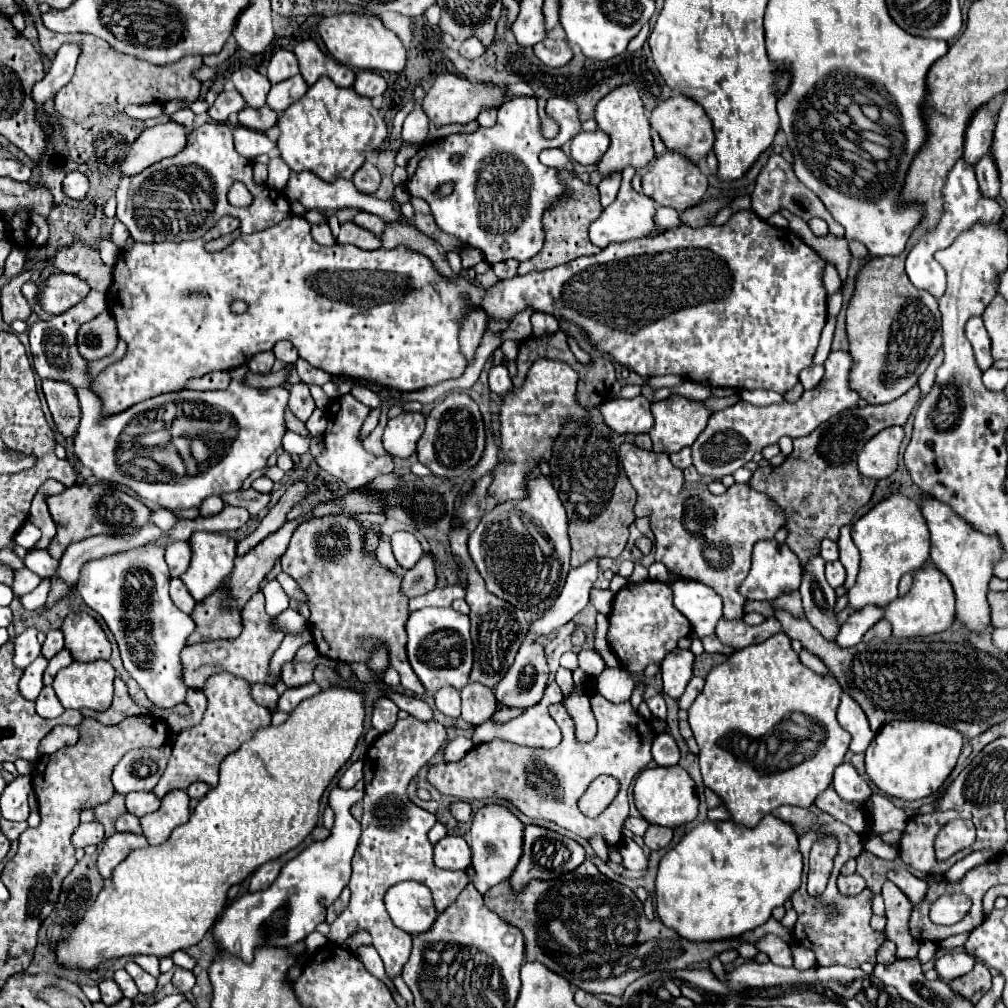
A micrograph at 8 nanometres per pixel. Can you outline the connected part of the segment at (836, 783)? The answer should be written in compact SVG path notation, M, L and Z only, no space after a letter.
M841 764L833 776L833 788L845 802L867 802L871 798L871 788L867 782L857 774L851 764Z

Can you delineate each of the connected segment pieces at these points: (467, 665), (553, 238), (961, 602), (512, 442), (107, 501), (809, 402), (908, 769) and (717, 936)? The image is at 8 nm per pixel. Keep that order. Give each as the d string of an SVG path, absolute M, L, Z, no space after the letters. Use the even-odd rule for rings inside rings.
M421 608L409 616L405 628L409 634L409 662L429 694L435 694L443 686L455 686L457 690L461 690L469 682L469 672L473 664L469 616L453 608Z
M557 170L557 174L559 174L561 184L565 184L565 196L561 196L561 200L555 200L553 208L545 210L545 216L543 216L545 244L543 244L539 254L535 254L531 260L527 260L527 262L523 262L519 266L519 274L527 274L531 270L555 268L555 266L567 264L567 262L571 262L571 260L575 260L579 256L601 252L601 248L597 248L589 240L589 226L603 212L603 208L599 204L599 190L597 190L597 186L593 186L589 182L583 182L571 170Z
M933 496L921 498L921 512L931 532L931 562L949 578L957 596L955 620L967 632L977 632L977 634L985 632L991 626L991 608L987 602L987 592L989 592L989 580L993 578L993 564L1005 556L1001 540L977 532L977 528L965 524L965 520L961 520L949 508L949 504L941 504Z
M541 358L537 360L527 380L521 388L515 388L513 394L503 398L501 406L501 448L505 450L505 462L495 466L495 476L489 486L489 492L493 494L493 500L507 502L517 500L525 496L523 482L527 478L527 472L539 464L541 458L549 460L551 446L555 436L561 430L561 424L567 418L581 418L585 416L585 408L575 402L575 388L577 388L577 374L559 360Z
M75 484L71 488L65 488L59 496L47 498L49 512L53 516L53 522L57 526L57 534L51 540L47 552L61 560L65 548L71 542L85 540L89 536L107 534L107 532L133 532L135 528L143 528L145 524L151 524L151 510L141 504L139 500L131 498L129 494L109 486L109 484Z
M833 350L825 360L825 376L821 384L813 390L805 390L803 396L791 404L771 404L765 408L755 408L749 402L739 400L735 406L729 406L721 412L713 412L709 418L707 428L699 434L699 438L691 446L693 466L701 476L721 480L727 474L733 474L737 468L745 466L753 454L761 452L765 446L779 442L781 436L799 438L811 434L819 424L829 420L831 416L855 408L861 396L849 388L849 372L853 368L853 358L847 350Z
M923 720L889 722L873 738L865 752L865 770L869 780L887 796L901 800L921 800L935 794L957 764L963 748L963 736L947 726Z
M767 814L755 828L743 828L731 820L711 822L705 820L697 824L683 840L669 850L657 872L657 916L667 928L673 928L683 940L689 942L717 942L733 940L771 918L773 908L785 906L793 892L801 886L803 856L799 852L799 842L795 830L783 820Z

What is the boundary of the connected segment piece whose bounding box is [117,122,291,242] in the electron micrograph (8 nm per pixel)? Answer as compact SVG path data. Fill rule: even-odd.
M209 122L201 128L195 128L189 132L187 148L183 152L125 178L117 188L117 218L125 222L135 242L197 240L223 216L239 218L241 234L271 228L283 218L291 216L291 206L283 192L277 192L269 186L257 186L253 182L253 166L235 152L233 132L227 124ZM235 182L243 182L247 190L255 194L251 206L235 208L229 204L227 192Z

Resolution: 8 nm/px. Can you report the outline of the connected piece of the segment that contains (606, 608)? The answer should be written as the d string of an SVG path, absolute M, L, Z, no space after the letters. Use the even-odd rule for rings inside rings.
M592 588L590 591L590 602L598 612L604 615L611 613L614 598L615 594L610 589L601 590Z

